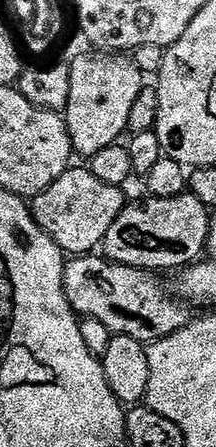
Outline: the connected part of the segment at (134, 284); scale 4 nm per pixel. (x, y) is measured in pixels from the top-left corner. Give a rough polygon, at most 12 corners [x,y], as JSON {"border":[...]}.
{"border":[[99,254],[67,260],[77,316],[147,345],[194,318],[159,278]]}

